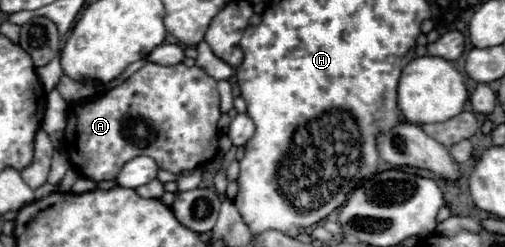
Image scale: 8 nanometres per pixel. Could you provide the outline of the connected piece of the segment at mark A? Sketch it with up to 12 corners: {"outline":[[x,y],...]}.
{"outline":[[146,63],[74,105],[64,151],[92,181],[218,155],[216,79]]}

